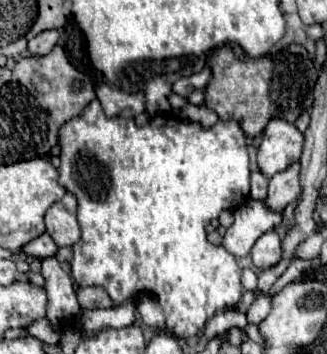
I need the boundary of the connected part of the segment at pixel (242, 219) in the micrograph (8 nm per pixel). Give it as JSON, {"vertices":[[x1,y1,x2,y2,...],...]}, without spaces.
{"vertices":[[247,199,235,211,235,223,225,231,223,247,235,257,245,257,263,233,273,231,281,223,281,211,271,211,265,201]]}

